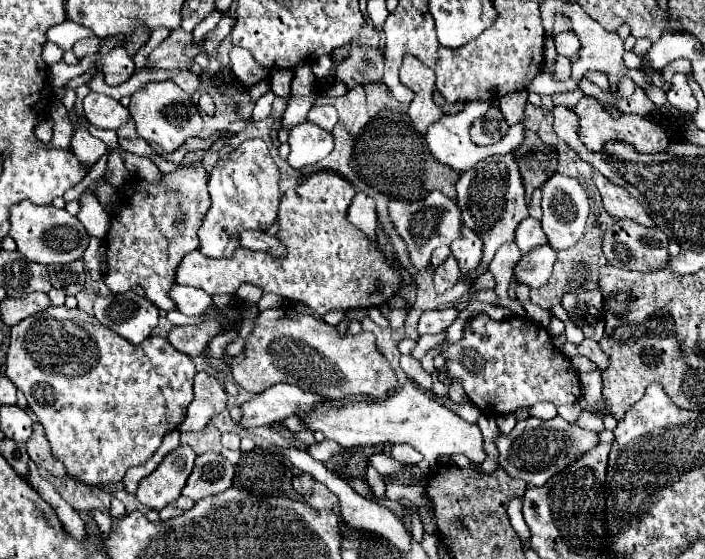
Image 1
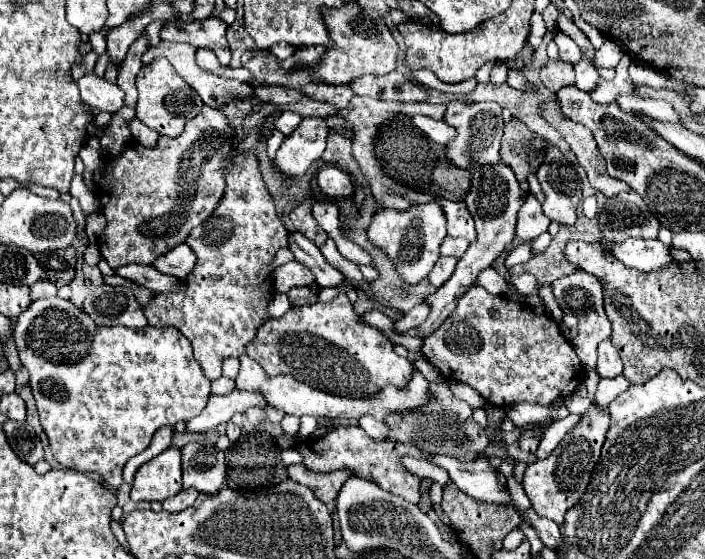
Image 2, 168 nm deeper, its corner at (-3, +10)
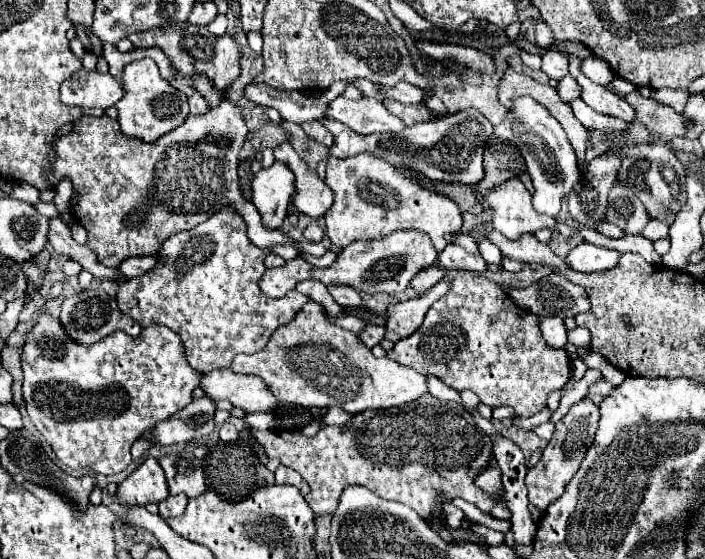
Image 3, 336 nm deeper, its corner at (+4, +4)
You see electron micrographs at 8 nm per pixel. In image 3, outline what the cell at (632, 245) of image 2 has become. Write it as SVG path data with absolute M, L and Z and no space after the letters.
M583 242L581 246L573 248L567 256L569 266L581 272L599 272L599 270L609 270L611 266L617 266L621 260L621 252L593 246Z

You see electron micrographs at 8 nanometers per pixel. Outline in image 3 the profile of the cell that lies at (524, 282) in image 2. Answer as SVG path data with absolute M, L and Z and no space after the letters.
M489 239L477 241L479 251L487 264L501 265L502 254L497 246L495 246Z

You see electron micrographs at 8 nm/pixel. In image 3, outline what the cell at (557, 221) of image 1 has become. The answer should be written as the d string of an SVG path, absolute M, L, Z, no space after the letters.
M517 98L513 110L509 110L503 124L495 128L495 134L499 138L513 142L521 150L527 164L527 172L535 186L535 194L533 194L535 210L539 214L557 218L561 212L561 198L567 196L581 178L577 168L577 158L565 136L565 130L547 112L547 108L537 104L533 98Z

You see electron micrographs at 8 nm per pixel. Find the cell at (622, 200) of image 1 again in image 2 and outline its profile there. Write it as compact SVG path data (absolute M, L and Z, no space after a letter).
M556 98L544 102L540 108L542 108L544 120L550 122L556 130L560 130L562 138L568 142L572 154L576 156L578 164L586 170L586 176L596 190L600 190L604 196L616 196L618 192L630 190L628 184L608 176L606 160L602 158L592 132L586 126L576 124L574 120L568 120L568 116L560 112L560 102Z

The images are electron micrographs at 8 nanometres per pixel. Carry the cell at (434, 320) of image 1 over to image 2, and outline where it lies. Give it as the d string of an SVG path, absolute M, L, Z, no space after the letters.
M418 304L418 306L412 308L408 314L404 314L400 320L394 322L394 330L398 330L398 332L408 332L410 328L418 328L418 326L426 320L428 312L430 312L430 306Z

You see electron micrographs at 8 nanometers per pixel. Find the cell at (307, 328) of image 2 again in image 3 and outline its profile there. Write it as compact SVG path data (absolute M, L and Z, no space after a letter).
M311 300L291 322L273 332L261 352L251 356L237 354L231 370L241 374L257 374L283 404L299 404L309 408L339 406L349 414L403 406L427 394L423 374L387 356L375 358L371 348L367 348L355 334L327 320L323 304Z

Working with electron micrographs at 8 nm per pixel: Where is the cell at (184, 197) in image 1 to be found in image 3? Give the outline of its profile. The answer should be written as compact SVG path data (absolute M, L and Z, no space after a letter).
M221 102L217 110L201 116L187 116L181 126L159 138L157 142L143 142L141 138L121 132L119 122L109 116L83 116L75 124L75 132L57 138L53 172L47 172L51 186L61 178L71 178L73 196L71 212L79 224L87 228L87 246L95 252L101 264L119 268L123 260L133 256L157 256L163 242L193 226L209 220L217 210L233 200L247 200L239 186L237 166L239 150L247 138L247 126L239 110L229 102Z

